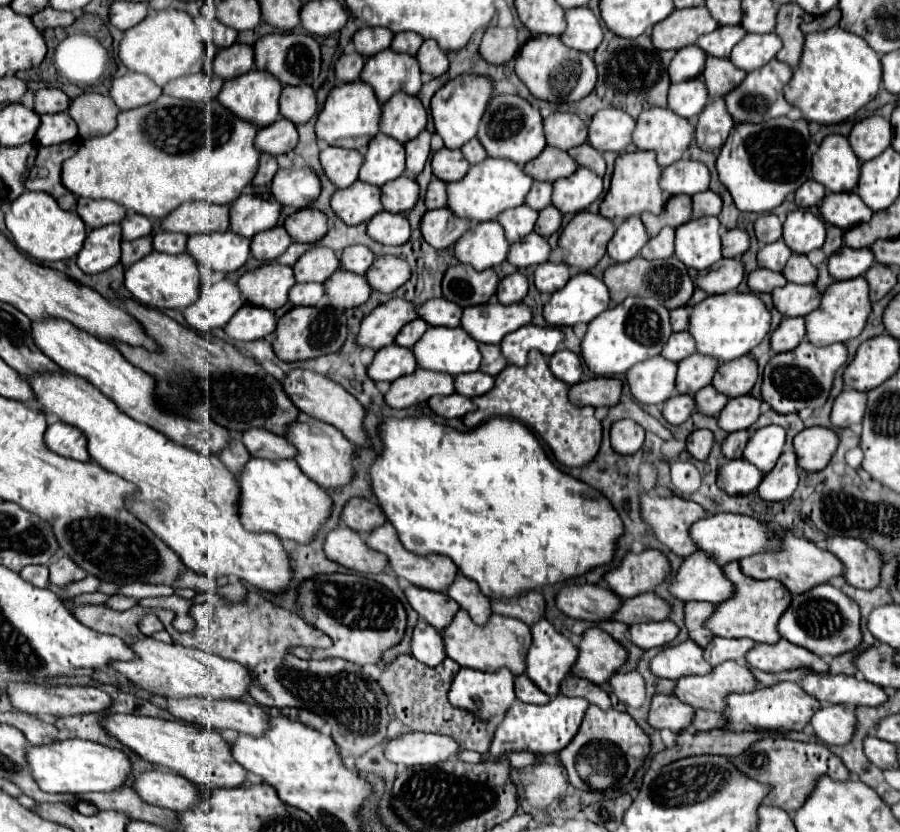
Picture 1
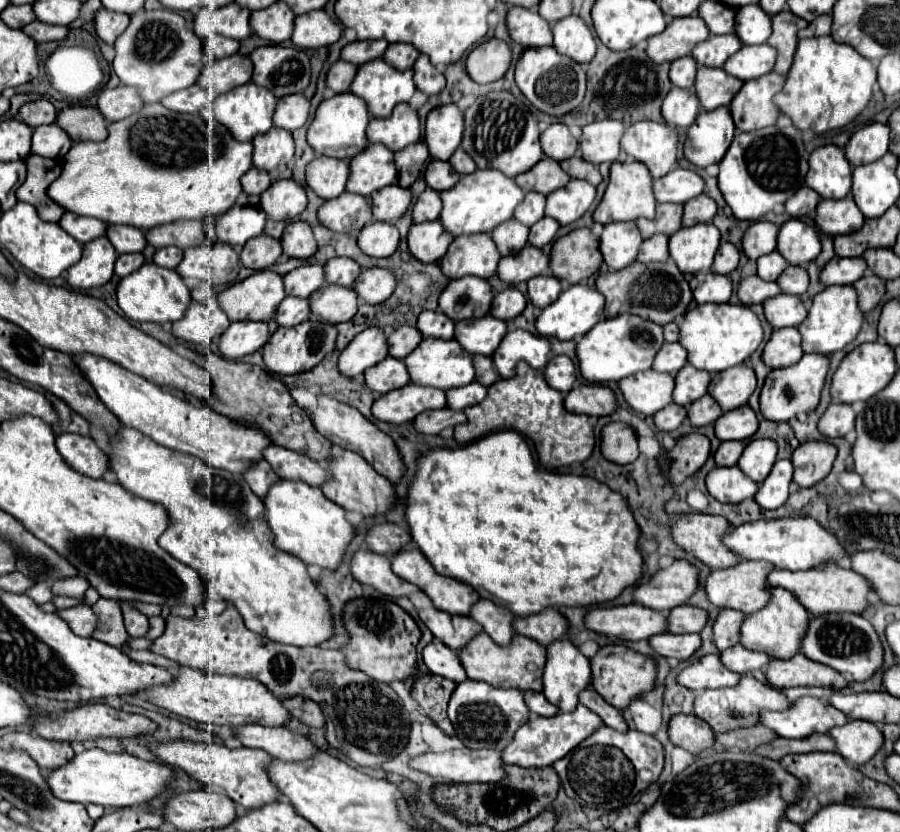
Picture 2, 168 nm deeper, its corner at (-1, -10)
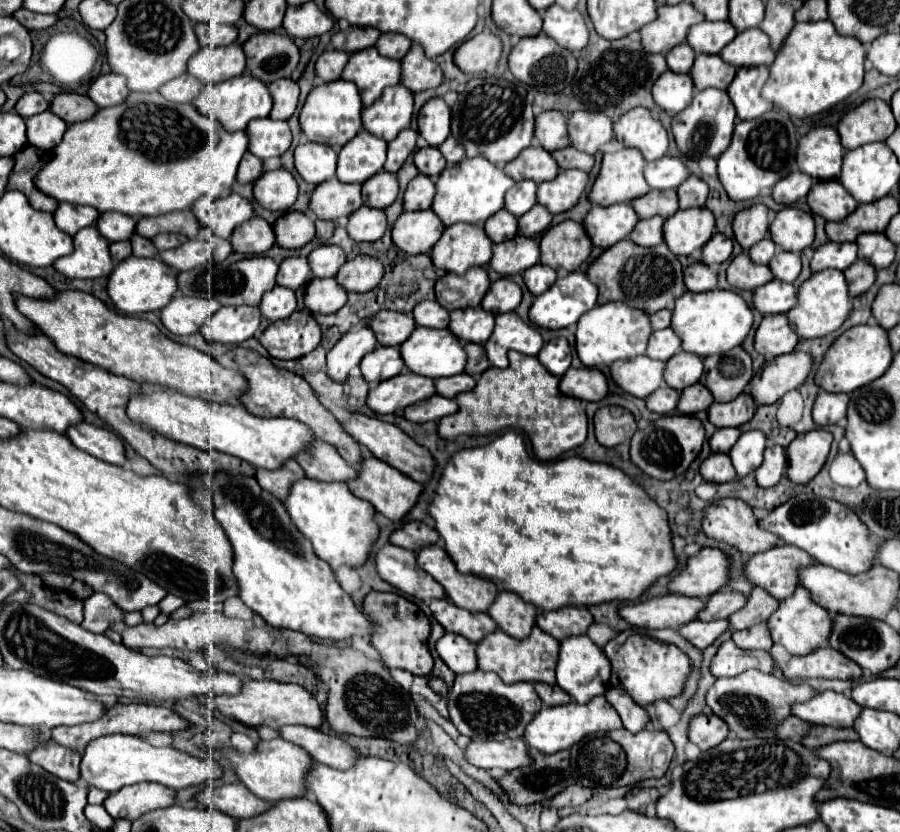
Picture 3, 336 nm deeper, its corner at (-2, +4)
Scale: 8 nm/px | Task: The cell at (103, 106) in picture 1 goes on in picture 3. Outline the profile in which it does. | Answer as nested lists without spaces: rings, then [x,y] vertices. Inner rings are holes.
[[[63,92],[57,94],[53,98],[53,114],[57,114],[61,120],[65,120],[67,124],[75,124],[75,122],[85,122],[91,120],[91,116],[97,114],[97,106],[93,104],[93,100],[89,100],[87,96],[81,94],[71,94],[71,92]]]

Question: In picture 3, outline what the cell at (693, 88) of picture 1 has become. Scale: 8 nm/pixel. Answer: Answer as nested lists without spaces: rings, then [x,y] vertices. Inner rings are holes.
[[[663,72],[657,82],[653,84],[653,100],[671,114],[677,114],[689,106],[689,100],[693,100],[695,88],[689,74],[677,74],[677,72]]]

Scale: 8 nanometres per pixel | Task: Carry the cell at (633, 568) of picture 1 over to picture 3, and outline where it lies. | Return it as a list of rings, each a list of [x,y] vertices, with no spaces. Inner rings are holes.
[[[701,548],[695,556],[687,558],[681,572],[673,574],[667,588],[673,594],[693,596],[705,600],[727,582],[729,562],[721,550]]]

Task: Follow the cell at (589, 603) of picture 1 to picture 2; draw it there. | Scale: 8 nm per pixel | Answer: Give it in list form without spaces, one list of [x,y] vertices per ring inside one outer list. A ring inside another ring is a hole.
[[[628,604],[590,610],[586,626],[598,634],[612,634],[622,640],[648,640],[668,632],[668,618],[664,612]]]

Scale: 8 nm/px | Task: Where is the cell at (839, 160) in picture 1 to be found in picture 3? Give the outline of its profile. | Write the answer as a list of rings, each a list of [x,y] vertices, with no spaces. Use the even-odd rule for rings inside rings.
[[[831,126],[813,128],[799,140],[797,164],[801,172],[815,180],[839,180],[843,164],[843,146]]]

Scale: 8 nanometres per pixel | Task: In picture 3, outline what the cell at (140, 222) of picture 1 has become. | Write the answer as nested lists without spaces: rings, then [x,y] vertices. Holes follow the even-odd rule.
[[[103,212],[97,220],[99,232],[109,240],[109,242],[119,242],[119,240],[129,240],[135,234],[135,220],[131,216],[125,216],[121,212]]]

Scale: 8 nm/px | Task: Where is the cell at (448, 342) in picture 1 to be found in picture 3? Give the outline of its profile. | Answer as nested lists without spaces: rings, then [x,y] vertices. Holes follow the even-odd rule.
[[[417,326],[413,330],[413,334],[409,336],[409,340],[405,340],[405,344],[401,344],[399,350],[401,350],[401,358],[407,366],[407,370],[433,378],[433,380],[443,378],[443,376],[461,374],[467,364],[463,342],[457,340],[457,336],[453,336],[453,332],[449,332],[449,330],[435,330],[435,328],[429,330],[429,328]]]

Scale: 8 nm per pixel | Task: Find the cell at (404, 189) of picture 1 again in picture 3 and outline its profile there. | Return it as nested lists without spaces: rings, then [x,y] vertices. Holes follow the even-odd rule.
[[[379,172],[377,176],[371,176],[367,182],[363,182],[363,196],[365,204],[371,208],[385,210],[391,206],[399,196],[399,182],[395,174]]]

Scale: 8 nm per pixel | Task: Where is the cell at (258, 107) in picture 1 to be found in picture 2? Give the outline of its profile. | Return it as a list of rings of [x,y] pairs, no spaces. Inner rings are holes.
[[[248,82],[244,86],[238,86],[238,88],[226,92],[226,94],[216,96],[216,100],[214,100],[214,118],[222,126],[226,126],[236,140],[248,142],[256,134],[264,134],[272,128],[274,106],[276,106],[276,98],[270,90],[264,90],[262,86],[256,86],[254,82]]]

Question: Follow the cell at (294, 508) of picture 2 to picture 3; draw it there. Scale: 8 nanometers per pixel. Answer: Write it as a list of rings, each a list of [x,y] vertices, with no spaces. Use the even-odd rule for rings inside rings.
[[[313,478],[295,480],[283,506],[297,530],[311,540],[315,554],[331,568],[361,566],[379,534],[379,528],[373,522],[373,506],[353,496],[343,482],[319,482]]]

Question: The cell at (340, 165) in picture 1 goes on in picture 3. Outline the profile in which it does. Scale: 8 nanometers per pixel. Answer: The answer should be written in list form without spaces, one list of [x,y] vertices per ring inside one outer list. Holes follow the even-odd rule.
[[[299,144],[295,148],[295,168],[305,182],[321,184],[335,178],[337,152],[327,144]]]

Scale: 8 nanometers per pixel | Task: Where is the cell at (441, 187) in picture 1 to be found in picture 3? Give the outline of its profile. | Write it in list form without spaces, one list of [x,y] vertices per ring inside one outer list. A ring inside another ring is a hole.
[[[417,174],[407,186],[403,208],[405,210],[429,210],[433,204],[433,196],[435,196],[433,180],[425,174]]]

